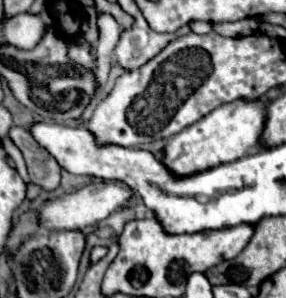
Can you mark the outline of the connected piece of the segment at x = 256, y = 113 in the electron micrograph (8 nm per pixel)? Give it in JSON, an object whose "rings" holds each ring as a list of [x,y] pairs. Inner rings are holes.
{"rings":[[[238,98],[232,102],[220,104],[202,120],[184,128],[180,134],[176,134],[166,144],[166,158],[162,162],[176,176],[188,176],[200,170],[214,168],[218,164],[226,164],[226,162],[256,154],[262,148],[260,140],[264,132],[264,122],[266,122],[266,102],[258,98],[256,100]]]}

